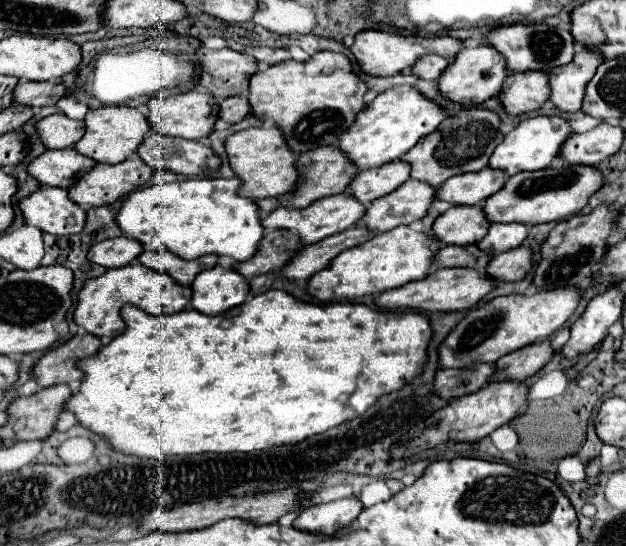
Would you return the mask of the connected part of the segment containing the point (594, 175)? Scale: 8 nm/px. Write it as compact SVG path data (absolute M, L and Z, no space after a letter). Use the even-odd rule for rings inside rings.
M557 158L553 164L539 172L519 172L519 176L511 176L499 192L487 198L483 210L489 222L521 222L527 226L555 222L579 214L601 186L603 174L595 166L569 164L567 160Z

